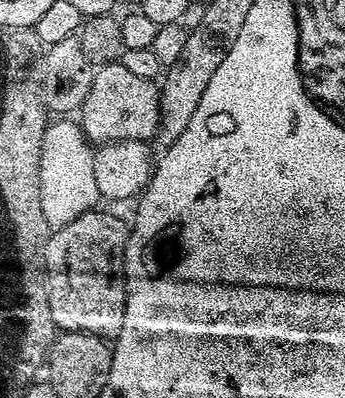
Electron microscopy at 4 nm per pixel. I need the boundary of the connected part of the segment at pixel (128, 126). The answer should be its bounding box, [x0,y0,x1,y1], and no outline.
[80,63,162,145]

